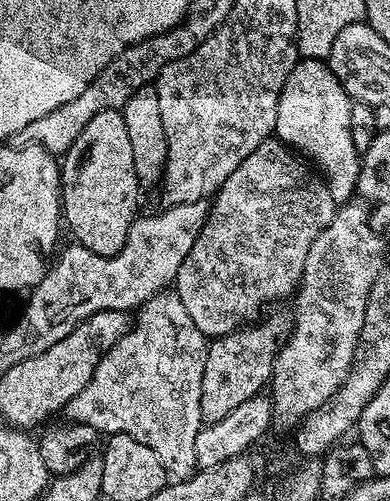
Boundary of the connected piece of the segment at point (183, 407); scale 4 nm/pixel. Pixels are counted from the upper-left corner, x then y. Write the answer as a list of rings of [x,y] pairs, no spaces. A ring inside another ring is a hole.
[[[164,288],[138,307],[133,325],[99,361],[93,380],[69,400],[65,414],[71,417],[68,419],[72,423],[93,428],[100,435],[128,434],[133,440],[141,440],[141,444],[149,444],[149,448],[161,456],[168,475],[174,481],[185,481],[199,466],[195,445],[197,432],[205,424],[201,416],[201,376],[205,376],[208,345],[205,335],[189,320],[189,312],[185,312],[179,295],[174,289]]]

